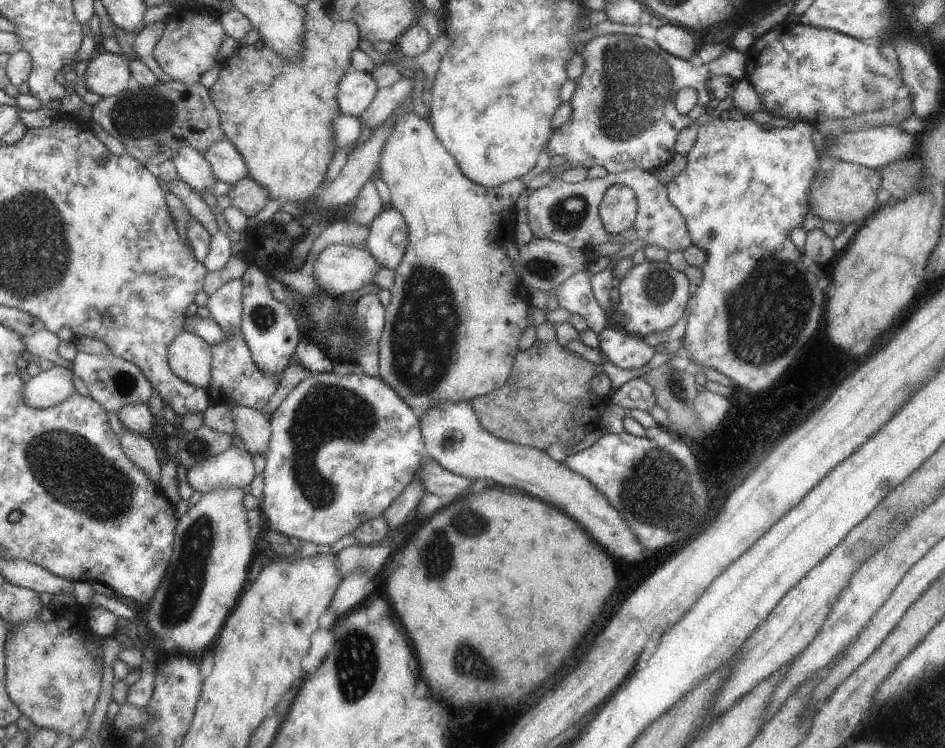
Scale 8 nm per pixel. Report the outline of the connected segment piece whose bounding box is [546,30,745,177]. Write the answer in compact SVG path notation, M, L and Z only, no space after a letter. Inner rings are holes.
M595 31L593 37L579 50L583 57L583 72L575 78L575 91L567 101L571 106L571 116L560 124L551 134L546 144L549 158L559 156L561 164L548 166L547 172L557 177L567 168L582 166L602 166L607 173L617 173L632 168L641 168L645 172L657 173L674 155L673 144L677 134L695 123L707 106L713 103L707 90L707 81L714 75L732 75L739 80L742 77L745 55L729 48L719 58L701 66L693 66L688 60L677 58L657 46L653 39L637 35L602 33Z

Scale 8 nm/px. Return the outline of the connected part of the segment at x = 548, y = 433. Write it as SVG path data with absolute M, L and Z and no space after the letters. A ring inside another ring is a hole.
M537 338L525 350L515 353L511 374L499 388L489 394L473 398L471 408L479 420L479 426L505 442L512 442L524 447L544 451L554 442L578 444L589 433L599 429L598 420L610 403L610 396L594 396L588 387L591 378L599 372L599 368L585 360L581 355L569 352L559 346L556 339L540 341Z

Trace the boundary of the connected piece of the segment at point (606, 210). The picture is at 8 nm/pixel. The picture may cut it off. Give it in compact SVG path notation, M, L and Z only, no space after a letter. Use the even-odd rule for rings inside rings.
M621 184L611 185L602 194L598 215L608 233L627 230L634 221L636 200L633 190Z

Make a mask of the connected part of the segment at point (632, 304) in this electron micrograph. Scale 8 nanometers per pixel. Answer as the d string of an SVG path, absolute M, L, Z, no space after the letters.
M643 259L639 264L632 264L614 283L619 297L616 306L607 314L609 322L627 334L642 337L674 325L683 316L687 299L692 293L687 277L671 268L666 261L647 262Z

